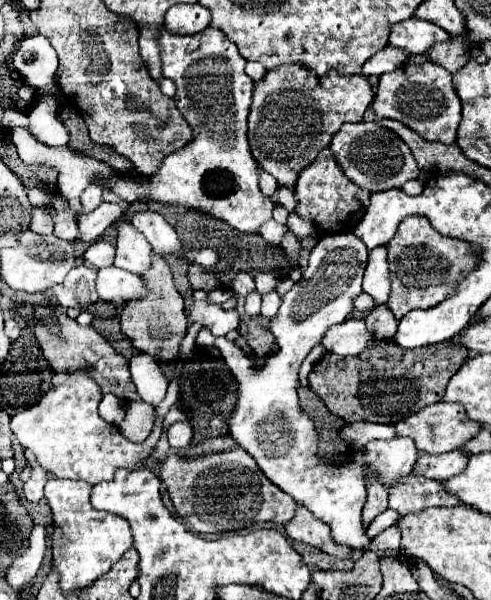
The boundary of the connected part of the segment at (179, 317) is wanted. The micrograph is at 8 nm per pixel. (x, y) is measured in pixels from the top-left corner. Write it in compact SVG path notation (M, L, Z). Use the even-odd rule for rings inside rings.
M152 254L150 272L142 274L142 282L146 284L146 296L142 296L142 300L128 300L124 304L124 310L120 314L122 332L140 352L172 360L180 352L180 342L186 336L188 328L188 320L184 314L184 298L174 286L168 262L158 254Z

